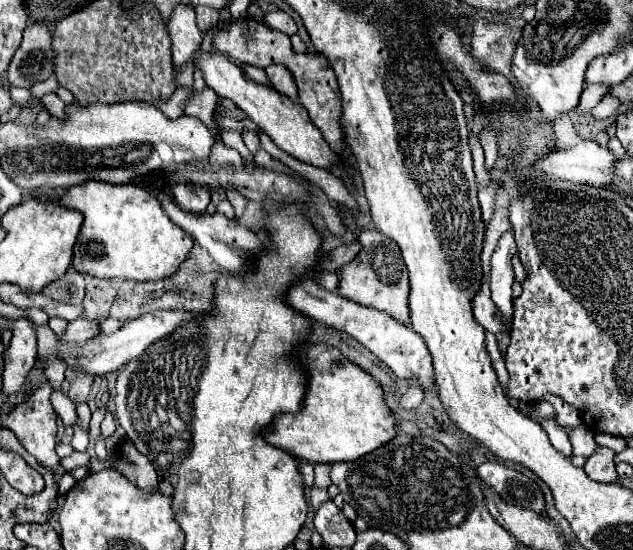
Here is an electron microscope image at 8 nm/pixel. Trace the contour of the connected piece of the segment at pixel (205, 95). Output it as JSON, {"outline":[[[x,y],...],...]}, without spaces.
{"outline":[[[204,87],[202,91],[194,91],[188,99],[184,114],[197,116],[206,124],[208,129],[212,129],[212,133],[220,133],[212,118],[216,107],[216,99],[218,99],[218,95],[210,87]]]}

